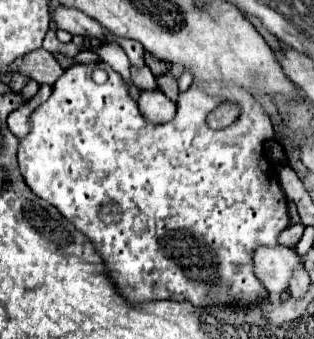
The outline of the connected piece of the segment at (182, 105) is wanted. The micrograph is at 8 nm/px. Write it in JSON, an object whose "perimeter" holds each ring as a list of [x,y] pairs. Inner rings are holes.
{"perimeter":[[[74,62],[70,68],[64,70],[64,74],[52,86],[50,98],[46,102],[42,102],[30,116],[30,132],[26,134],[26,138],[20,140],[20,146],[18,146],[20,172],[26,180],[26,184],[30,186],[30,190],[34,190],[42,200],[50,202],[76,230],[80,230],[92,242],[94,250],[100,254],[100,258],[104,262],[104,268],[108,270],[110,282],[118,288],[118,292],[122,294],[122,298],[128,304],[140,306],[140,304],[158,302],[158,300],[176,300],[176,302],[190,302],[194,306],[214,306],[214,304],[238,306],[244,312],[250,306],[258,306],[262,316],[266,316],[272,302],[268,298],[268,290],[254,274],[252,256],[254,256],[254,250],[260,246],[270,246],[270,248],[278,246],[278,236],[282,230],[288,228],[288,222],[290,222],[288,200],[280,188],[280,182],[276,180],[278,174],[270,166],[270,162],[264,158],[264,142],[274,138],[272,122],[270,122],[268,114],[262,110],[262,106],[254,104],[254,100],[250,100],[250,96],[246,96],[246,92],[238,92],[238,88],[226,88],[226,92],[214,92],[214,88],[202,88],[198,84],[192,84],[186,92],[182,92],[178,96],[176,106],[178,106],[178,112],[176,112],[174,120],[170,120],[166,124],[152,124],[138,112],[136,102],[128,96],[128,88],[126,88],[122,76],[116,70],[112,70],[112,66],[108,66],[106,62],[96,62],[96,64]],[[96,68],[102,68],[108,72],[108,80],[104,84],[96,84],[92,80],[92,70],[96,70]],[[224,102],[240,106],[240,116],[228,128],[210,130],[206,126],[206,116]]]}

